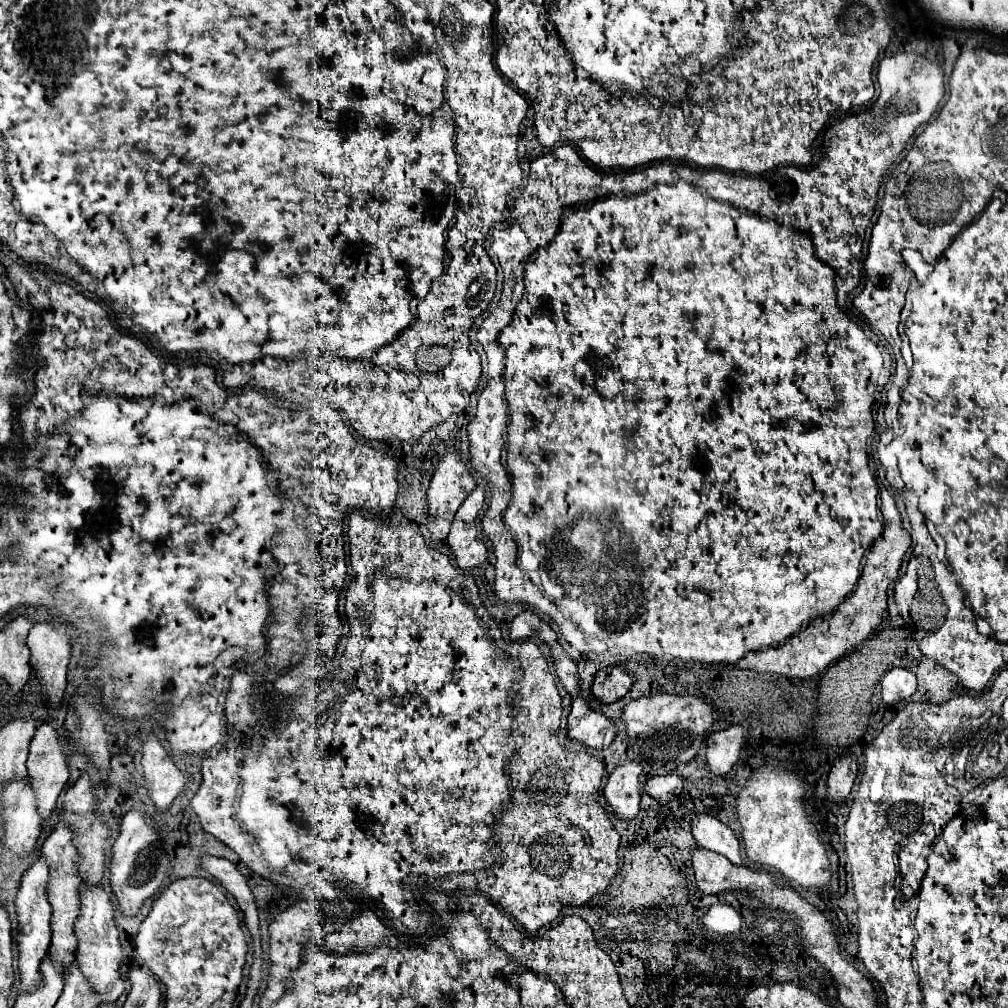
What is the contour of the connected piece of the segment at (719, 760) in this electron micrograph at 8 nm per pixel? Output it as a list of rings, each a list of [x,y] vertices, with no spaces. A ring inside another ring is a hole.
[[[732,726],[724,732],[712,732],[706,740],[706,762],[710,772],[728,774],[738,760],[738,752],[746,742],[746,728]]]

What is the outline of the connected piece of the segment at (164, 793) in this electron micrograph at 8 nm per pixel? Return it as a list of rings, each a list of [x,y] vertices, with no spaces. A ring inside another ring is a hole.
[[[150,736],[144,744],[142,756],[144,776],[146,776],[146,790],[154,802],[156,812],[164,814],[172,806],[172,800],[182,792],[186,778],[160,744],[158,738]]]

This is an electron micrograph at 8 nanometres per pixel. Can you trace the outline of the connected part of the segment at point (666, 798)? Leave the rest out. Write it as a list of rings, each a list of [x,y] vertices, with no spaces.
[[[664,774],[664,776],[652,776],[648,778],[644,792],[648,796],[652,796],[654,800],[666,804],[670,802],[674,796],[678,796],[682,790],[682,778],[676,774]]]

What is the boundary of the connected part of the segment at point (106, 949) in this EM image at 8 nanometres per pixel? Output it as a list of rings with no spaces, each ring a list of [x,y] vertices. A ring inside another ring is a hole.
[[[86,884],[80,886],[80,920],[76,920],[76,962],[80,964],[80,970],[84,972],[84,978],[96,988],[96,994],[100,996],[100,1004],[116,1002],[120,996],[120,980],[122,974],[120,964],[124,960],[124,950],[118,940],[118,930],[114,924],[114,908],[110,904],[110,894],[104,892],[100,886],[86,888]]]

